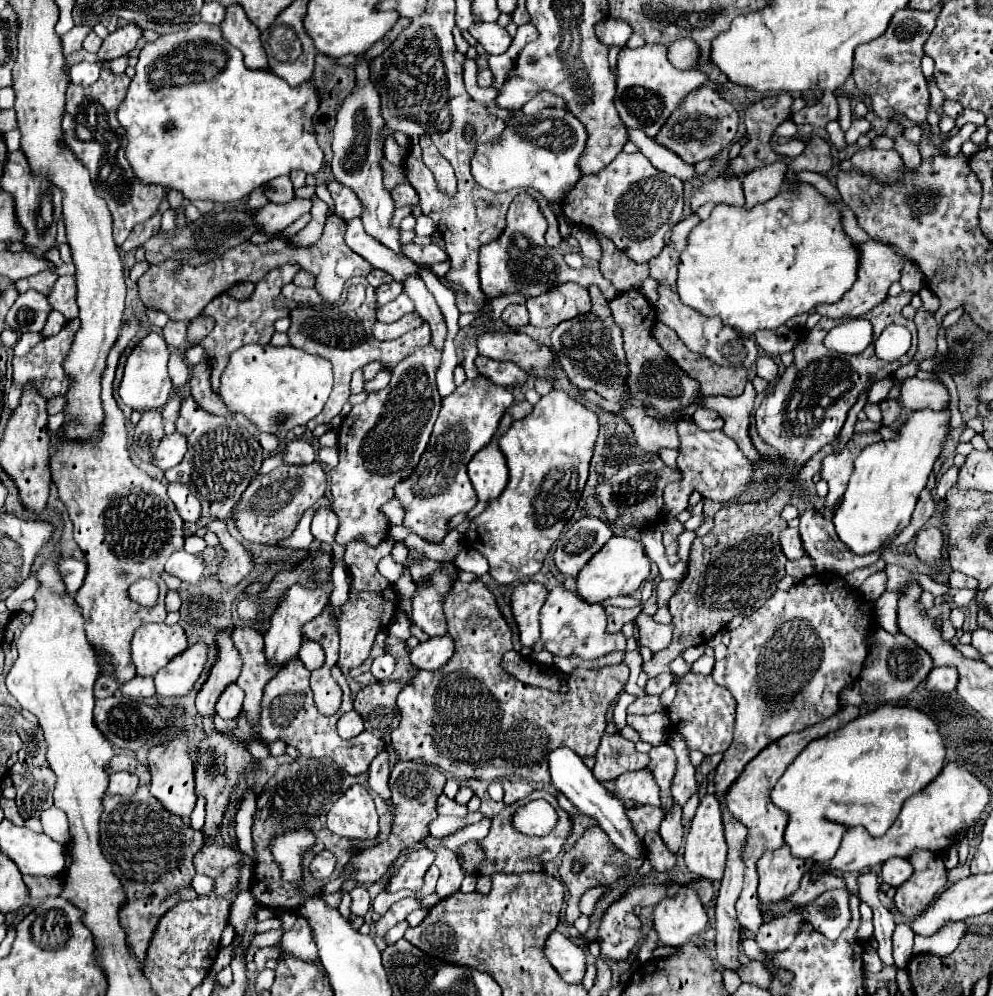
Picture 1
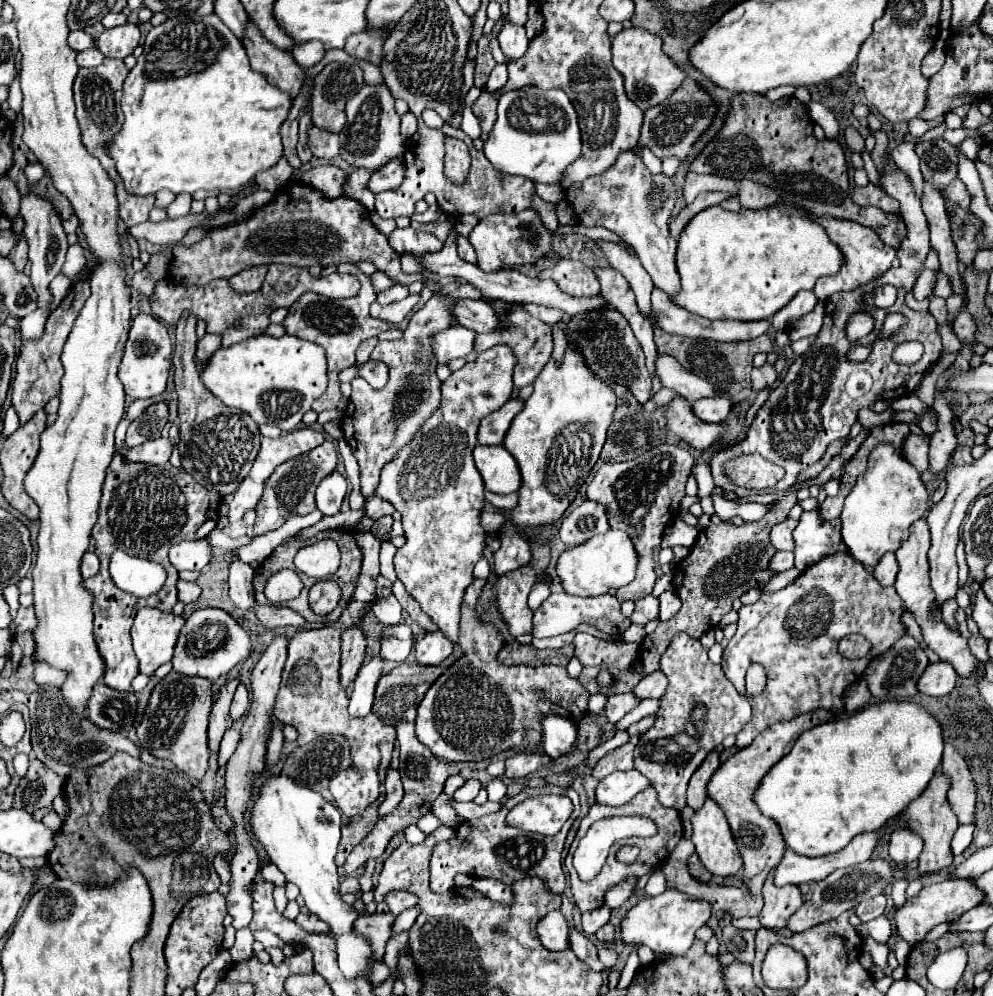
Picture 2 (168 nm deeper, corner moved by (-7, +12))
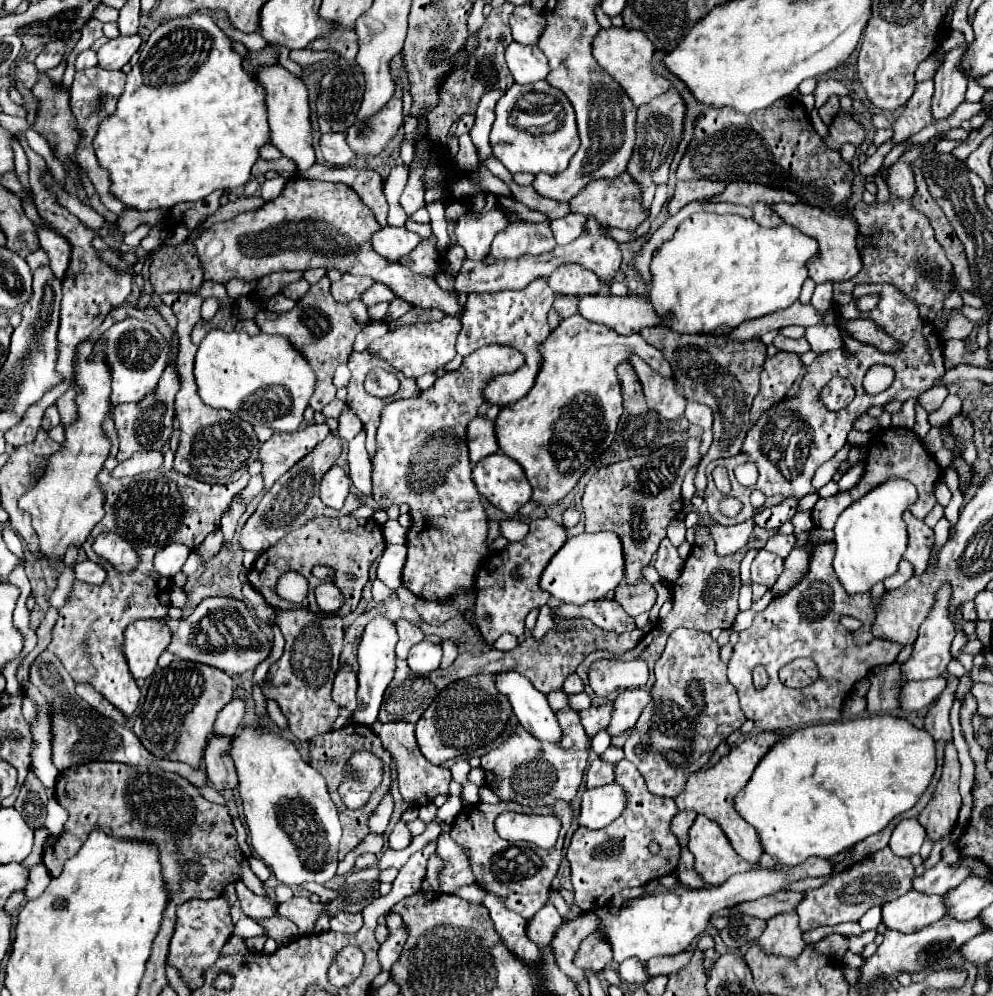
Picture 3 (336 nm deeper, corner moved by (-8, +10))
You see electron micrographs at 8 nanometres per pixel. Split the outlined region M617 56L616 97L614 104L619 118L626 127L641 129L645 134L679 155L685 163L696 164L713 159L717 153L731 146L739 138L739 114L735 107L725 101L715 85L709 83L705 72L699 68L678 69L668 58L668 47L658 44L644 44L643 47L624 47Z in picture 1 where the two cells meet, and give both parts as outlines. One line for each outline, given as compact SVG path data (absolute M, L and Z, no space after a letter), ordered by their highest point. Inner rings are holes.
M644 44L643 47L624 47L617 56L616 97L614 104L619 118L626 127L641 129L655 138L662 125L669 120L685 97L705 84L709 79L699 68L678 69L668 58L668 47L658 44Z
M708 83L694 89L685 97L665 125L662 125L654 140L679 155L685 163L696 164L713 159L717 153L731 146L739 138L739 118L735 107L729 101L725 101L721 93L715 89L715 85Z

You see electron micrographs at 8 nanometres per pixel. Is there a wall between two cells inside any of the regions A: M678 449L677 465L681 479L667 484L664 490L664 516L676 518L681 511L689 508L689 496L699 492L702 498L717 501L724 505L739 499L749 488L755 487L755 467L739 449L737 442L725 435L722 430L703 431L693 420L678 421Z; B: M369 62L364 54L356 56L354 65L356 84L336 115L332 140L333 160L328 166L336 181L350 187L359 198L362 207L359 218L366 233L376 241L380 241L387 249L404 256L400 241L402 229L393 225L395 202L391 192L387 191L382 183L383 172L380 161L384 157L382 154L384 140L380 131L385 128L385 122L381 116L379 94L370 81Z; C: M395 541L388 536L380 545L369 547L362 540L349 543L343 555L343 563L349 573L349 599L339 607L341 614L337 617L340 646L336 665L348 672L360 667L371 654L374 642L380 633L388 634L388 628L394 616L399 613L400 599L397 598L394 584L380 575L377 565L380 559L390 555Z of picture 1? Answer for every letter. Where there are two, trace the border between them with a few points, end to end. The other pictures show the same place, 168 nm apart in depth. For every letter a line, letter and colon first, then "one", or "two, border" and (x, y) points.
A: one
B: one
C: one

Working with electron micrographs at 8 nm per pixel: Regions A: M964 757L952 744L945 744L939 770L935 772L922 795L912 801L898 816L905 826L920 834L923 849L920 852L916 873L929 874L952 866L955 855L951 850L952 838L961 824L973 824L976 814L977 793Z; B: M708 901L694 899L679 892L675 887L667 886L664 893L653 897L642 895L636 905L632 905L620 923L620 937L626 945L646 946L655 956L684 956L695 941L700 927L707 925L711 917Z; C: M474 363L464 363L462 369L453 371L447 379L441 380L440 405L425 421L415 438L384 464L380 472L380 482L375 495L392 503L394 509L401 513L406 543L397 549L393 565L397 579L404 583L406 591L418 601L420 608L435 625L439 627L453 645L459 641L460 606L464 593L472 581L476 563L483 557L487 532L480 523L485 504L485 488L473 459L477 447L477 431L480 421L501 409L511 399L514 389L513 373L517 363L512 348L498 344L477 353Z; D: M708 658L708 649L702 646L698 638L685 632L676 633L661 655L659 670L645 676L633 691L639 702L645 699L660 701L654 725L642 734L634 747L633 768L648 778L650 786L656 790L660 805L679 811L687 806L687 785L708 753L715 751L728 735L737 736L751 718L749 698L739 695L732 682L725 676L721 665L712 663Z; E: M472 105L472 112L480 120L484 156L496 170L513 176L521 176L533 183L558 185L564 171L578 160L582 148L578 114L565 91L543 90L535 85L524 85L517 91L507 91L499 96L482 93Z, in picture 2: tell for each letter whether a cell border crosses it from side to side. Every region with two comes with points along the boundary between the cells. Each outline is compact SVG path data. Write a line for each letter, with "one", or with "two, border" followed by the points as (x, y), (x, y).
A: two, border (938, 771), (943, 772), (949, 778), (948, 804), (961, 823)
B: one
C: one
D: two, border (658, 670), (667, 679), (667, 684), (659, 700)
E: two, border (496, 97), (497, 115), (484, 142)

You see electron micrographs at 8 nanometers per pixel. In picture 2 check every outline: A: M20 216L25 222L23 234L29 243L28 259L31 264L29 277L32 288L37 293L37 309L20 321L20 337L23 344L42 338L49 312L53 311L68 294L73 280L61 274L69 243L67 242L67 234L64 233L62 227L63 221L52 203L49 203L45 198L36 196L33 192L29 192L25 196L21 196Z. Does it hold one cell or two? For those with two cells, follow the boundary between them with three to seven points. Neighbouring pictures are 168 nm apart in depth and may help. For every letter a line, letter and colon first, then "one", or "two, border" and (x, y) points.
A: two, border (60, 274), (49, 283), (48, 288), (52, 296), (48, 307), (49, 311)

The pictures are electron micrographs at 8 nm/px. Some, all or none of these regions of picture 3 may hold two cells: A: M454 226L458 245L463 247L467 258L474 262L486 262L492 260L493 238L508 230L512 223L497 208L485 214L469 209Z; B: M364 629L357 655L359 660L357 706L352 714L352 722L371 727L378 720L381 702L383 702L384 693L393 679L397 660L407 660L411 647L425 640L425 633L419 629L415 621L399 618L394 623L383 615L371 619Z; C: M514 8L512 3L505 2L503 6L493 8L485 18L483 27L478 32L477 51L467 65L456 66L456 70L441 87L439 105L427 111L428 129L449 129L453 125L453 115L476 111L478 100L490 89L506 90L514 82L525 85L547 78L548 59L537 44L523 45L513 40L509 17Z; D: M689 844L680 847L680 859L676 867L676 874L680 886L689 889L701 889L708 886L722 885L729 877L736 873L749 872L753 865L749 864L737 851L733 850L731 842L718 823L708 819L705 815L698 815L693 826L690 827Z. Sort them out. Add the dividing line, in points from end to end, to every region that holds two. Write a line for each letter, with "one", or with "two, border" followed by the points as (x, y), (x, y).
A: one
B: two, border (394, 623), (398, 637), (394, 652), (398, 658)
C: two, border (514, 40), (504, 49), (504, 59), (514, 81)
D: two, border (688, 845), (688, 850), (693, 855), (694, 868), (706, 884)

